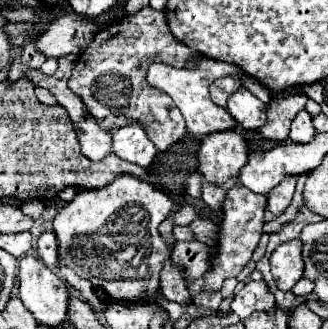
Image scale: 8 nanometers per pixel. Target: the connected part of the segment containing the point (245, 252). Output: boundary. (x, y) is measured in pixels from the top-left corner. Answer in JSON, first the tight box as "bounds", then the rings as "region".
{"bounds":[190,184,266,296],"region":[[[236,184],[228,190],[226,202],[224,202],[224,218],[220,222],[220,236],[218,236],[218,254],[216,260],[212,262],[210,270],[194,280],[190,286],[190,294],[196,296],[200,290],[220,290],[224,278],[228,276],[238,276],[238,272],[250,262],[252,252],[262,236],[262,226],[264,226],[264,210],[266,210],[266,194],[256,194],[250,192],[246,186]]]}

